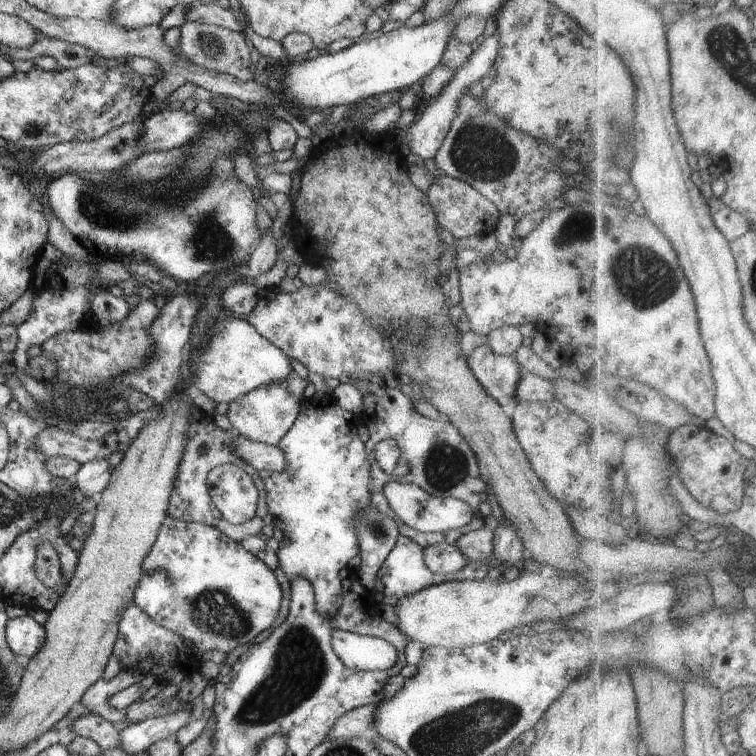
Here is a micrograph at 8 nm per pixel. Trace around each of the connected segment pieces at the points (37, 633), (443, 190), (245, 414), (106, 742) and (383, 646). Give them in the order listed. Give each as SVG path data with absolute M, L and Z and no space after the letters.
M30 615L10 619L6 623L5 639L23 661L30 660L45 644L46 631Z
M435 174L433 183L426 194L440 228L448 231L455 239L466 238L478 233L484 235L492 233L501 216L496 205L482 196L473 186L448 175Z
M284 382L258 387L233 400L228 405L226 415L232 424L232 431L236 434L251 441L277 446L298 418L300 409L301 400L288 390Z
M88 713L73 720L71 729L77 736L92 739L102 750L116 748L120 744L119 731L102 716Z
M333 628L331 644L342 664L356 671L385 671L397 661L396 648L384 638Z

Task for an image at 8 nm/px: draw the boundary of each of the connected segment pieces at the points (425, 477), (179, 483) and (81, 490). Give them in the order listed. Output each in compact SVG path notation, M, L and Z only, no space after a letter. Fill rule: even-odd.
M395 372L362 373L353 378L350 377L349 383L363 394L362 417L370 434L370 438L364 443L364 449L368 454L371 477L368 490L371 502L381 510L381 513L385 512L385 515L392 517L397 522L401 534L416 541L423 549L439 544L452 545L455 540L458 540L458 537L484 527L486 519L480 514L479 510L484 501L488 502L488 486L479 475L474 451L466 444L458 429L445 419L434 421L420 415L410 397L400 391L401 382ZM387 438L396 439L397 445L401 449L401 464L409 467L406 475L389 474L383 471L381 465L376 462L375 446ZM389 481L414 483L436 497L454 497L464 501L474 511L472 520L464 528L444 532L423 533L409 527L400 521L397 513L391 512L391 506L384 497L382 488Z
M211 417L210 420L204 418L204 420L198 420L189 424L186 433L185 451L178 465L176 478L174 478L167 514L184 522L196 521L216 527L220 519L220 512L212 502L209 495L209 486L207 485L208 473L214 467L232 463L239 466L253 478L254 484L256 484L260 492L264 492L265 484L260 475L258 475L259 471L237 455L233 447L235 436L231 431L217 427L212 421Z
M93 460L84 463L73 476L75 488L81 497L96 498L105 489L105 486L108 486L113 469L110 469L107 460Z

